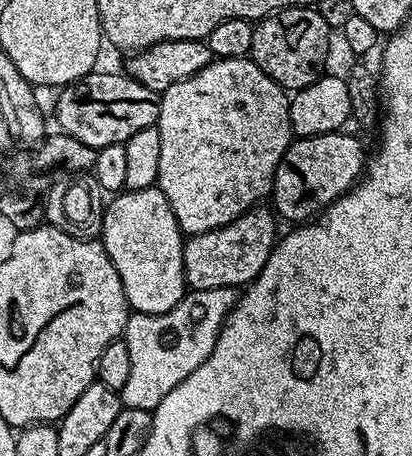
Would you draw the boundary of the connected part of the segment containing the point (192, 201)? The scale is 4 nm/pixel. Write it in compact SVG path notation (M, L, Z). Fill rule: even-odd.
M249 57L215 59L209 65L205 65L205 69L201 69L201 73L193 73L193 77L185 77L185 81L177 81L177 85L169 85L169 89L162 91L159 95L159 121L157 124L161 133L161 169L157 185L163 190L165 197L169 197L169 205L173 205L173 217L177 217L177 225L183 231L184 236L200 235L209 229L229 225L229 221L241 217L241 213L245 213L270 196L271 186L277 173L277 165L293 138L289 121L290 108L291 100L288 92L277 81L273 81L273 77L269 77Z

